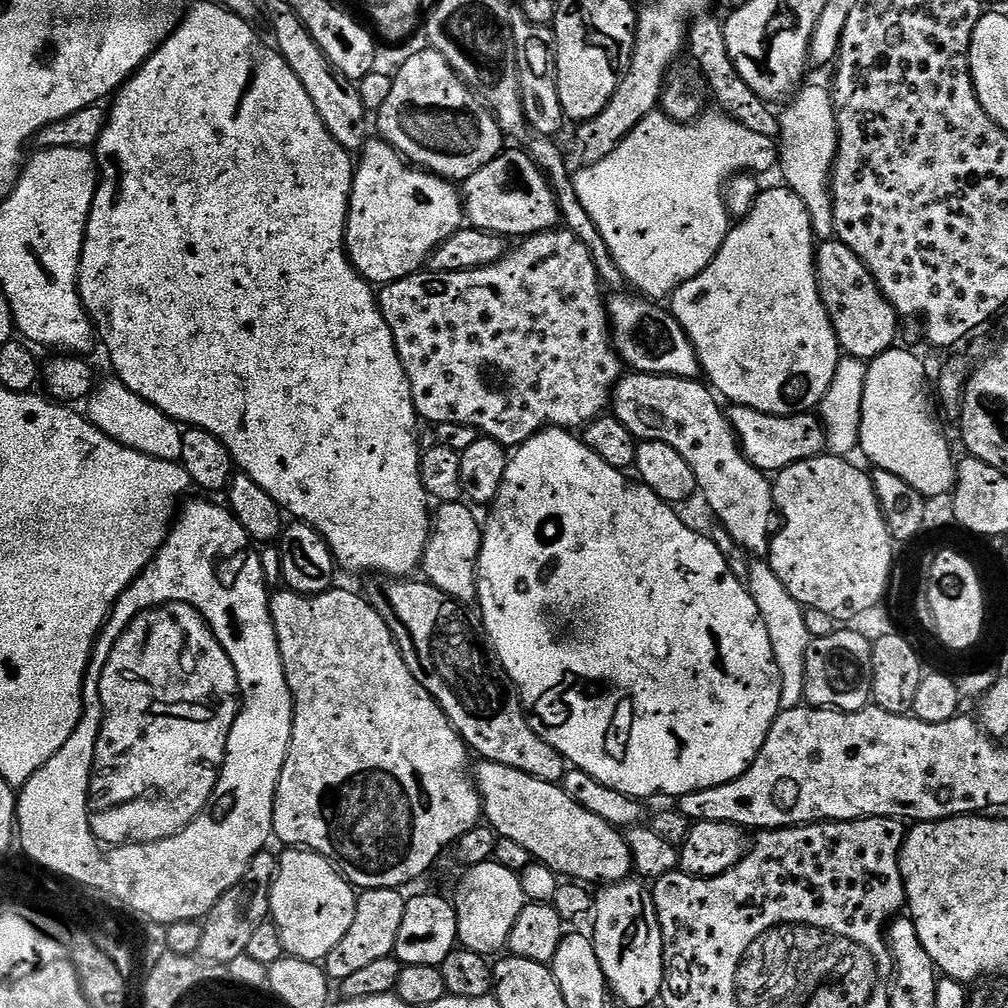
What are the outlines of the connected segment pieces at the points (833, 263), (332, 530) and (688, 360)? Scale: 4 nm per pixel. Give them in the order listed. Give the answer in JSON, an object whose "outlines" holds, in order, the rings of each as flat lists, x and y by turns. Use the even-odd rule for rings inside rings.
{"outlines":[[[835,238,821,239,816,250,816,277,820,297,830,314,844,356,856,356,869,362,894,347,902,317,850,246]],[[219,2,212,4,196,4,185,16,173,27,172,35,166,43,149,58,139,70,133,74,119,92,115,93,111,101,112,108,108,112,108,121,102,130,100,140,96,143,94,155,96,167,98,169,98,183,96,186,96,197,94,206,90,210,90,218,86,226,84,235,84,249,80,259,80,297,84,303,84,308,92,320,93,325,98,329,98,336,104,339,104,348,108,351,108,356,112,359,112,368,118,379,133,391,140,395,146,402,153,404,158,410,164,411,172,420,181,426,188,428,201,428,214,438,218,438,230,450,232,459,236,461,237,469,243,475,254,478,270,498,274,498,276,505,281,510,286,510,287,515,297,521,309,524,315,528,325,542,330,546,332,555,336,557,336,563,341,569,348,572,372,572,368,574,379,574,384,578,408,578,411,572,421,567,424,551,428,545,428,539,432,535,432,516,430,508,430,497,428,491,422,486,420,477,420,458,422,455,422,443,420,436,416,433,418,417,414,398,412,397,412,387,406,378,406,370,400,361,400,355,396,349,394,338,390,334,390,326,380,309,380,301,373,285,369,284,359,270,352,265,348,258,348,250,344,242,344,232,348,228,348,202,352,194,352,178,354,175,354,160,342,145,326,130,318,110,314,110,314,102,310,102,310,94,298,82,294,70,280,57,271,43,268,44,252,29,253,25,242,17,236,16,233,12,227,12]],[[620,292,607,301,612,341,621,361,633,371,658,373,664,376,697,379,702,372,700,359,676,317,669,311,656,311,657,305,637,293],[642,328,650,332,650,345,640,338]]]}

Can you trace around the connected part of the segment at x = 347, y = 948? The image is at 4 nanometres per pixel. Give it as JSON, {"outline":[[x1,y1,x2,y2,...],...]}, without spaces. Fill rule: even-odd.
{"outline":[[369,888,356,897,354,922,346,930,346,938,334,946,334,950,323,961,322,967,328,974,329,981,339,982,352,977,358,970,378,962,378,958,393,955,398,942,398,930,402,930,402,914,405,897,394,888]]}

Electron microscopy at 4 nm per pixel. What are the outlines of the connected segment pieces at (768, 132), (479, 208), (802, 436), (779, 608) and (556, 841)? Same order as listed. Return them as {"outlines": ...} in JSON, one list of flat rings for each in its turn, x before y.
{"outlines":[[[710,12,705,13,693,23,686,44,690,52,692,48,692,56,697,60,695,63,699,71,703,73,715,103,717,100,719,109,742,126,746,126,746,128,763,136,777,139,780,135,777,113,772,112,767,101,755,94,754,90,751,90,750,86,746,86,746,82,742,81,742,76,738,74,737,68,729,56,723,23,712,15,713,13]],[[505,150,490,161,482,170,463,181,462,199,467,223,505,238,523,238,536,236,539,232,551,232,561,223,560,203,556,200,556,191,552,188,543,169,528,155,527,151,511,152]],[[741,404,729,407,726,413,739,437,744,456,758,471,765,474,779,474,783,468,819,456,829,447,828,433,821,417,816,414,775,416]],[[760,562,746,575,748,592,754,598,754,606,758,606,758,614,766,622,766,634,770,634,770,642,776,646,778,674,782,678,781,709,798,708,805,703,804,687,806,686,806,650,810,650,813,637,806,626,806,612,803,606,782,586,782,578,774,574,767,562]],[[480,762,477,768,475,765,474,779,480,790,483,819,497,837,505,836,521,844,532,855,533,861,552,868,561,877,595,886,619,884,621,880,627,880,633,875,632,854,625,833,610,826,610,822,598,818,598,814,582,810,582,806,578,806,578,802,574,802,574,798,570,798,570,794,566,794,560,784,542,782,522,770,491,762]]]}

